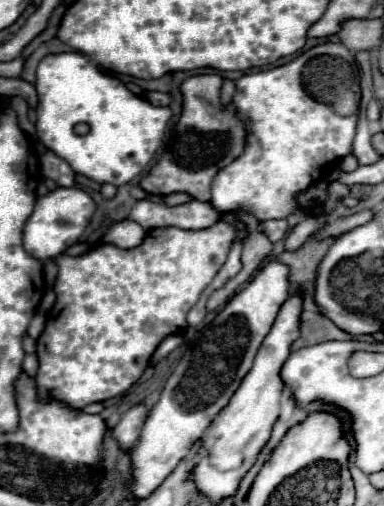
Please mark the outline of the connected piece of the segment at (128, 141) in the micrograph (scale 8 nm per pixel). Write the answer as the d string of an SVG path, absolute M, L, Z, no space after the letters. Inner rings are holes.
M47 54L37 66L35 88L39 94L37 134L43 144L67 160L77 174L95 182L121 186L133 180L153 158L171 118L169 108L159 108L131 94L125 84L95 68L83 54ZM85 122L89 132L79 136L73 128Z

